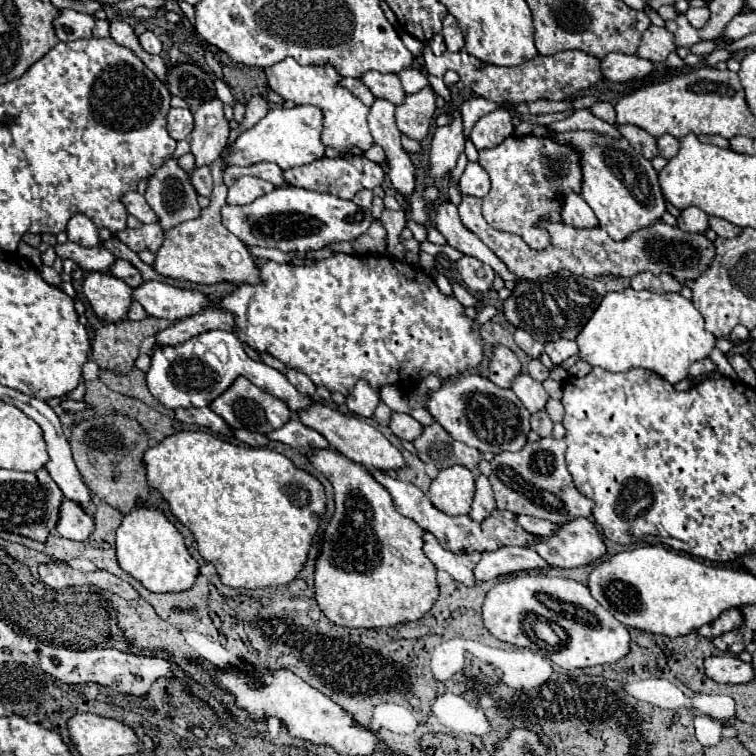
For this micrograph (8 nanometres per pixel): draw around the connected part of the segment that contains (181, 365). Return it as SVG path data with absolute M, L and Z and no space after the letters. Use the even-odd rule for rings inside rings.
M209 330L205 334L189 338L179 346L155 348L151 356L151 370L147 372L147 386L149 392L169 410L201 408L209 406L221 392L225 392L237 376L249 378L261 390L283 400L293 412L303 412L305 408L315 404L313 398L297 392L281 372L263 362L251 360L245 354L239 338L229 330Z

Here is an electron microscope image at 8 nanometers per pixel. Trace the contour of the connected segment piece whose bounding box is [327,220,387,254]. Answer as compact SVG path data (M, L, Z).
M373 220L369 230L355 240L341 242L341 244L327 244L329 250L345 252L345 254L351 254L351 250L357 254L367 254L367 252L385 254L385 246L387 246L387 232L385 232L381 220Z

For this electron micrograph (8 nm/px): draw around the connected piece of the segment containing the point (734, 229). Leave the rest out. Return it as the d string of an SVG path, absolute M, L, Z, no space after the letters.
M715 216L709 218L709 226L721 238L737 238L741 234L741 230L743 230L741 226L735 226L735 224L731 224L727 220L721 220L721 218L715 218Z

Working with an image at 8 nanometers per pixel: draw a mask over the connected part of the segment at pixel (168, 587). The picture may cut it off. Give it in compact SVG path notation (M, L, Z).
M139 506L123 518L117 530L115 550L117 550L117 564L151 592L159 594L183 592L189 590L195 578L199 576L199 564L187 552L183 536L167 520L167 516L155 508Z

